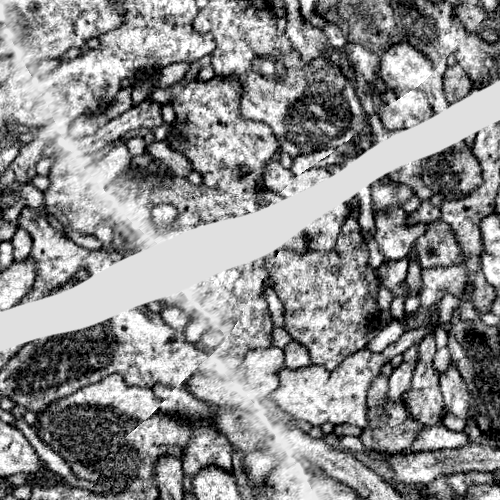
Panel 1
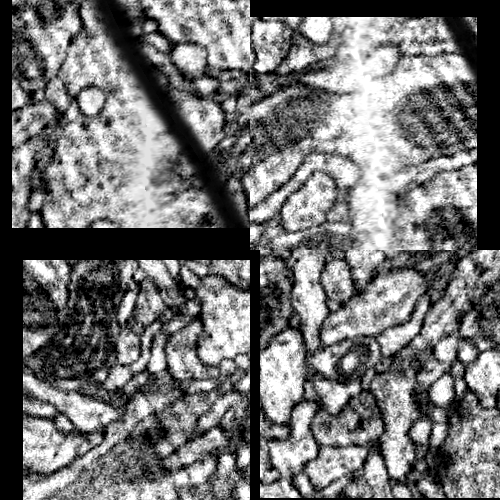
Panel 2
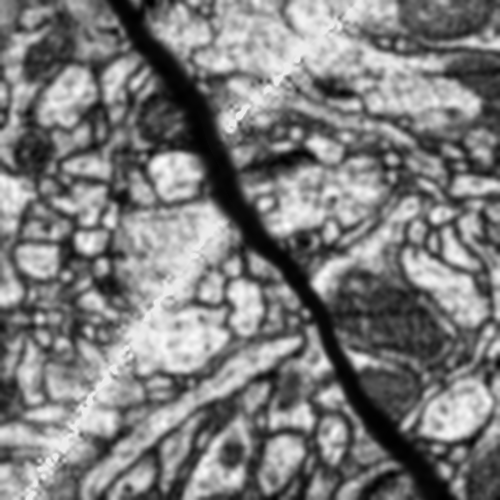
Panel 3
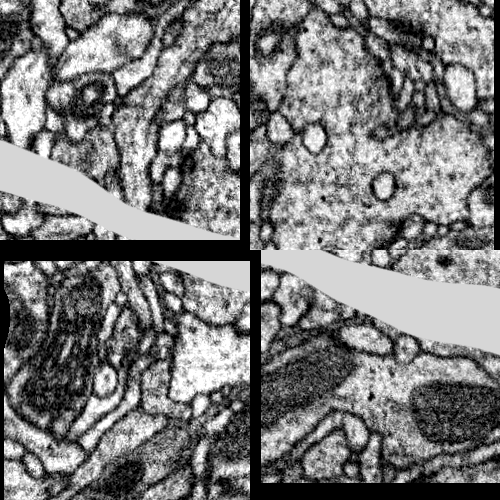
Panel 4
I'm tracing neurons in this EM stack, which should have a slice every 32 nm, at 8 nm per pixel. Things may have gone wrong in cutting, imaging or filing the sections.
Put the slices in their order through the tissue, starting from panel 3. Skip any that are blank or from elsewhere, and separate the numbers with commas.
3, 1, 2, 4

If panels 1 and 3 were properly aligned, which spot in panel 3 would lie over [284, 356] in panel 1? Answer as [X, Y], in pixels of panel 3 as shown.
[222, 291]

